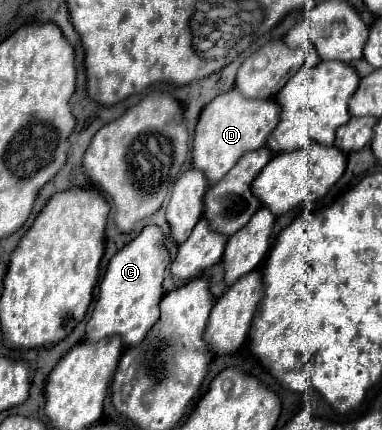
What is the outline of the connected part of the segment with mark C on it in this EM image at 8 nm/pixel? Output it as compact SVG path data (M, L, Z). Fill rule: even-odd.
M148 225L142 233L122 247L108 263L106 275L100 283L100 295L94 305L92 317L86 323L86 343L98 343L104 337L120 335L126 347L136 347L144 341L146 333L160 319L158 303L164 297L162 281L170 253L164 247L164 233L156 225Z

